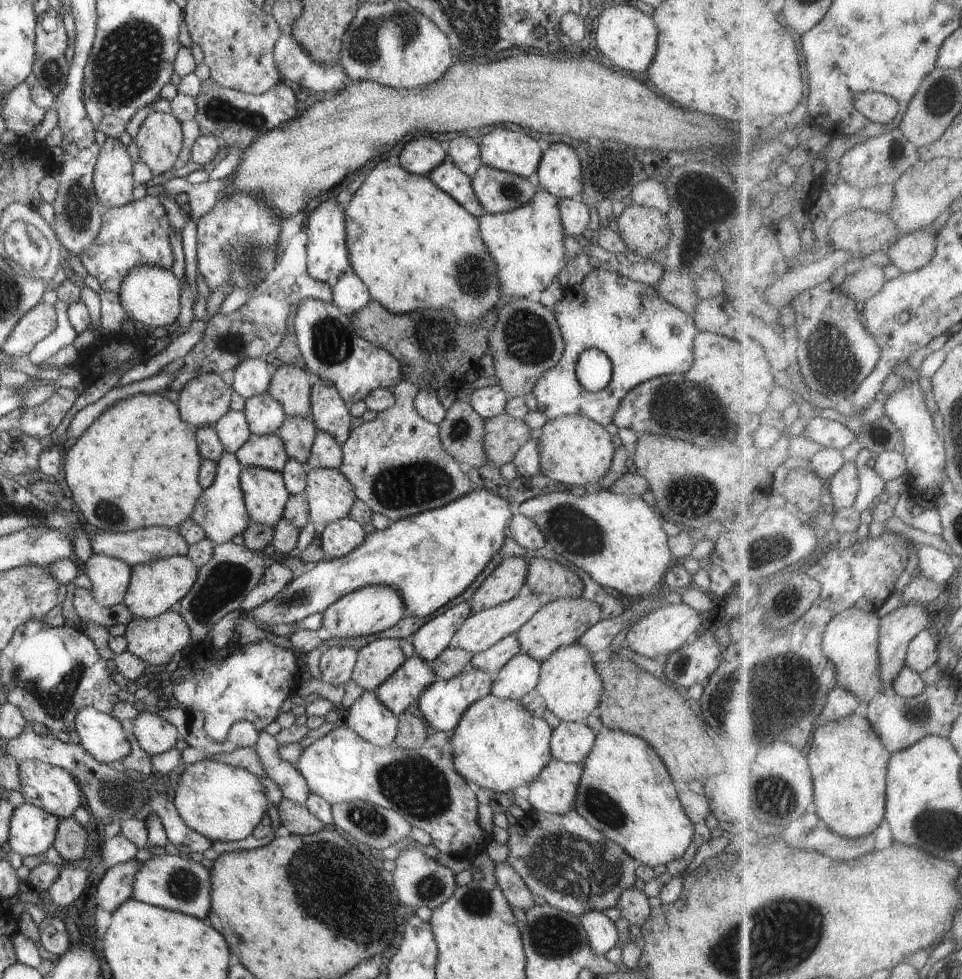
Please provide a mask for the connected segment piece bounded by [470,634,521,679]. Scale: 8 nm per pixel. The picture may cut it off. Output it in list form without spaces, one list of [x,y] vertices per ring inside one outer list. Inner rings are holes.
[[[511,634],[498,640],[496,644],[490,646],[488,650],[472,655],[470,662],[471,668],[480,668],[484,672],[488,672],[492,679],[496,678],[496,674],[500,672],[500,668],[504,666],[510,658],[521,652],[520,642],[516,638],[516,634]]]

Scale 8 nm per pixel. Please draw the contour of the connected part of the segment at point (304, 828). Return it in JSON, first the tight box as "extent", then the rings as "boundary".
{"extent":[276,798,324,835],"boundary":[[[283,798],[276,806],[282,820],[283,832],[290,835],[311,835],[324,829],[314,814],[304,804],[296,804],[290,798]]]}

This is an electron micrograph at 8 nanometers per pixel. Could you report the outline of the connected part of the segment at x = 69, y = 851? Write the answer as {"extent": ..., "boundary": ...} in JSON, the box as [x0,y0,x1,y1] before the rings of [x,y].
{"extent":[53,817,89,862],"boundary":[[[74,817],[60,819],[53,846],[64,862],[82,860],[89,844],[88,831]]]}

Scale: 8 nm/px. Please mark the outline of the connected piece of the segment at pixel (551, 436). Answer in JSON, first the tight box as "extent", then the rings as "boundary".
{"extent":[537,416,616,486],"boundary":[[[562,416],[547,420],[537,433],[538,450],[540,450],[540,472],[568,486],[582,486],[588,482],[598,483],[606,476],[616,449],[612,437],[604,426],[590,420],[588,416]]]}

